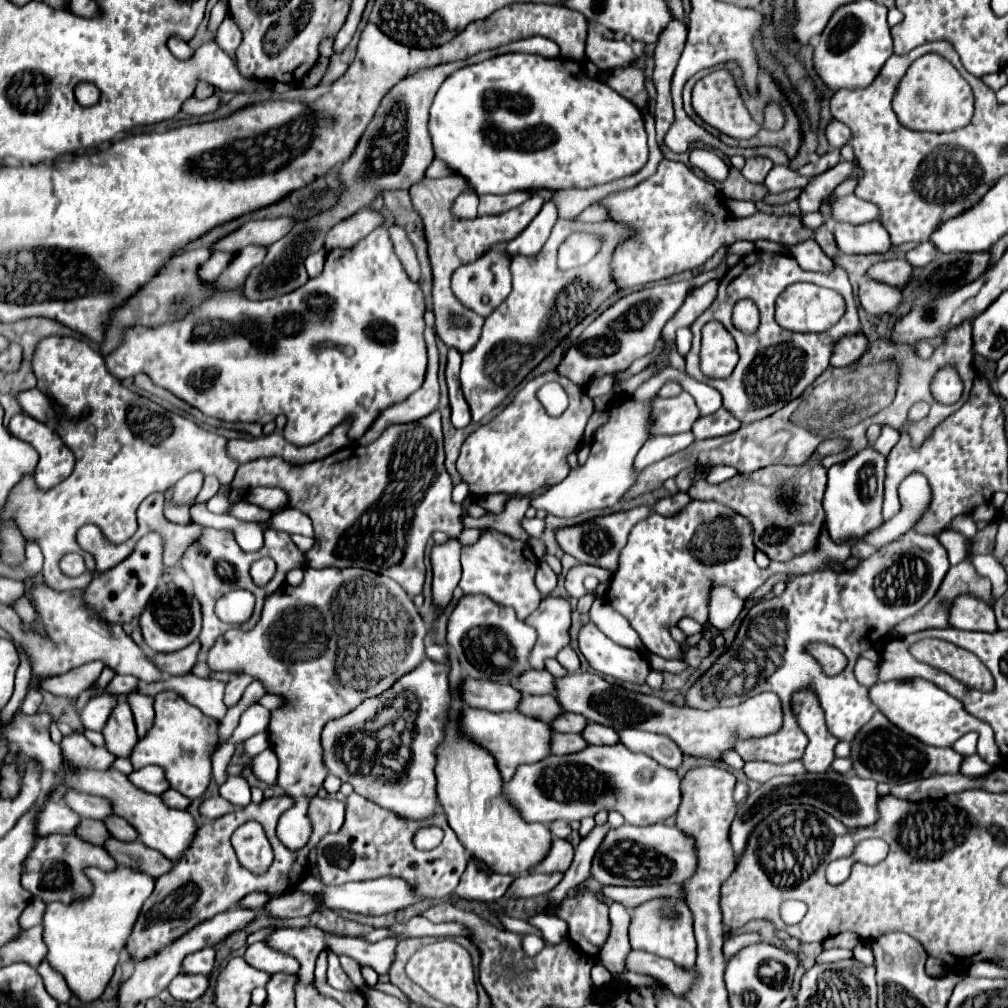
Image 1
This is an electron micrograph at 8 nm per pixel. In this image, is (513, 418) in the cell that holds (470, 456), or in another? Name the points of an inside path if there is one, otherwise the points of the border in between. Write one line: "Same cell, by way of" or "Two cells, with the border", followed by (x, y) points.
Same cell, by way of (476, 446), (495, 438)

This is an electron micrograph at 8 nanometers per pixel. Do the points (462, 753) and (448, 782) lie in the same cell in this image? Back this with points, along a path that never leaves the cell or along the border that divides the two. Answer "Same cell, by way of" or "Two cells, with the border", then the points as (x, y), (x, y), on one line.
Same cell, by way of (458, 769)

